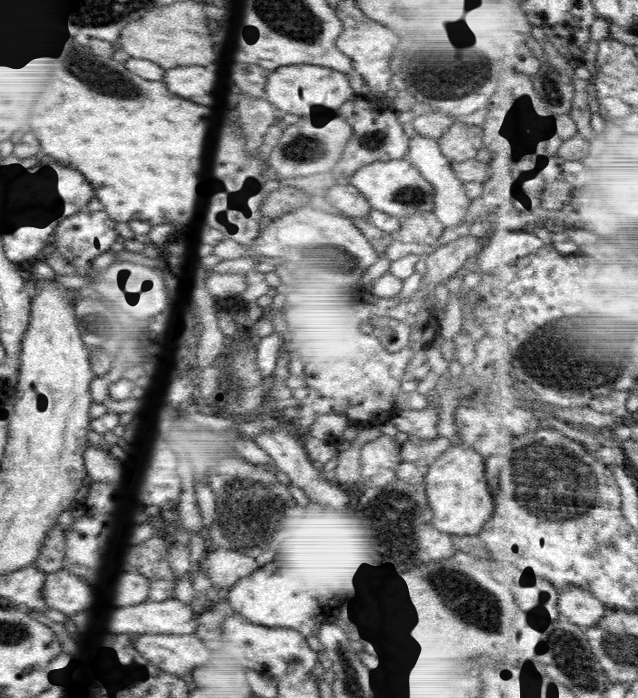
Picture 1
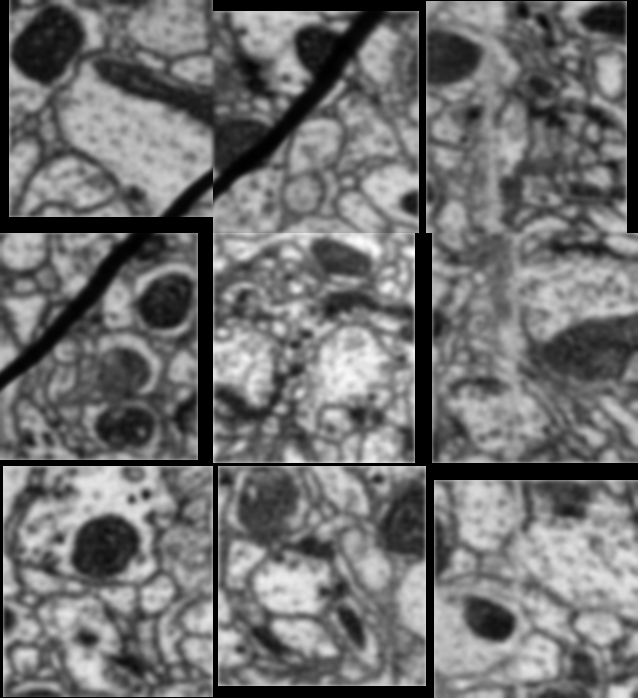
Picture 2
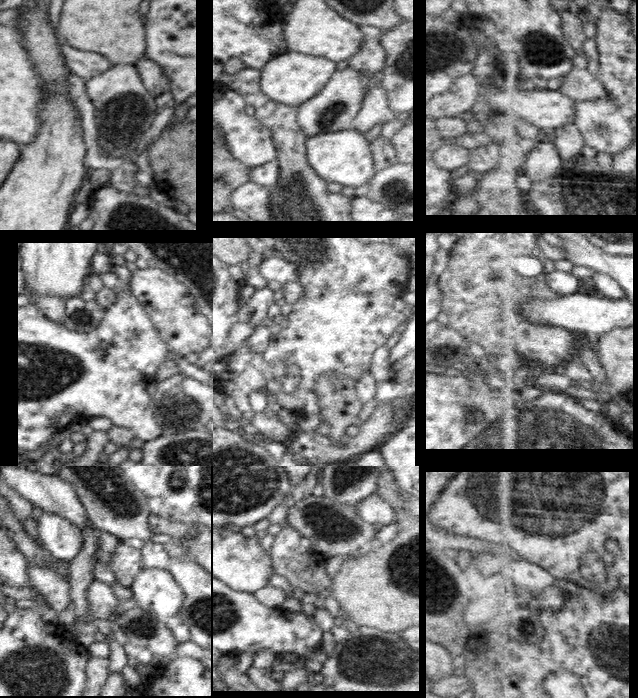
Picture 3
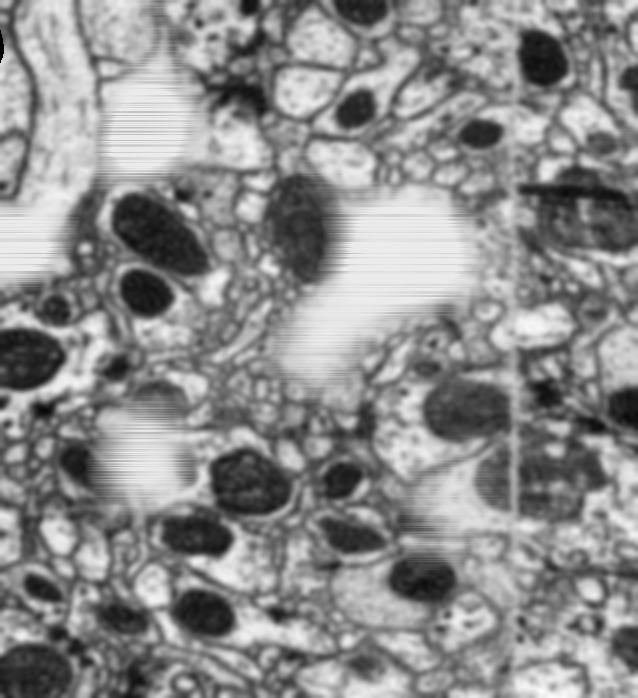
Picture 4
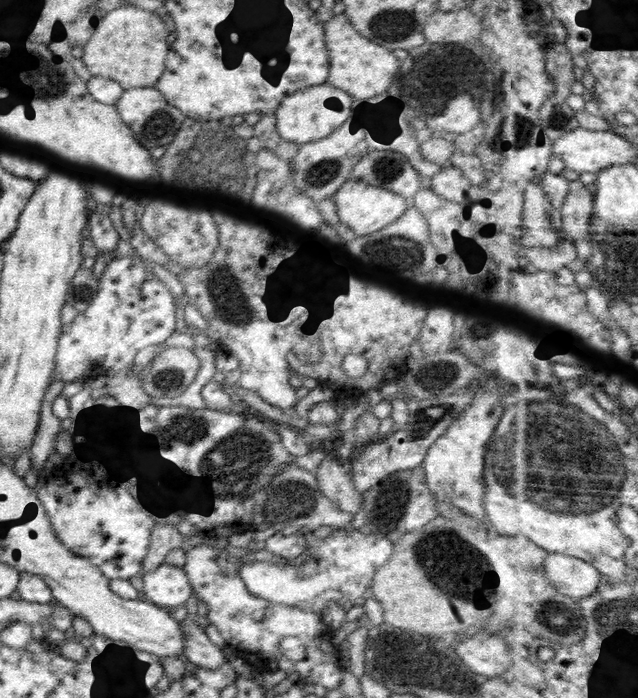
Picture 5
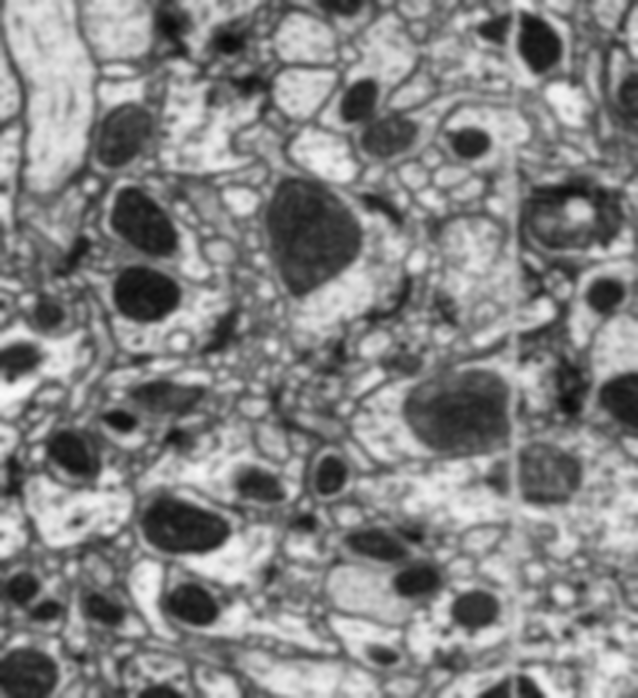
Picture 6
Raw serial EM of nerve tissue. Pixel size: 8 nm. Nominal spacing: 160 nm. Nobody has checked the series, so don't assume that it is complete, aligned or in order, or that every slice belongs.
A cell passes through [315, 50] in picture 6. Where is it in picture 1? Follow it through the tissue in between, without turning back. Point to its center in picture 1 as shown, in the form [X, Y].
[370, 44]

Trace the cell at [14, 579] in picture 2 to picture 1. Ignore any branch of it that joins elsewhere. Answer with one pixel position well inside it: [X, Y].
[23, 587]

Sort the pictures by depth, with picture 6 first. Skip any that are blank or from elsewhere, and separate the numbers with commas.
6, 4, 3, 5, 1, 2

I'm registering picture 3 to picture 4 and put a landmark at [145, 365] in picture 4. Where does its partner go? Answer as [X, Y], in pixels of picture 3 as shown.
[162, 375]

